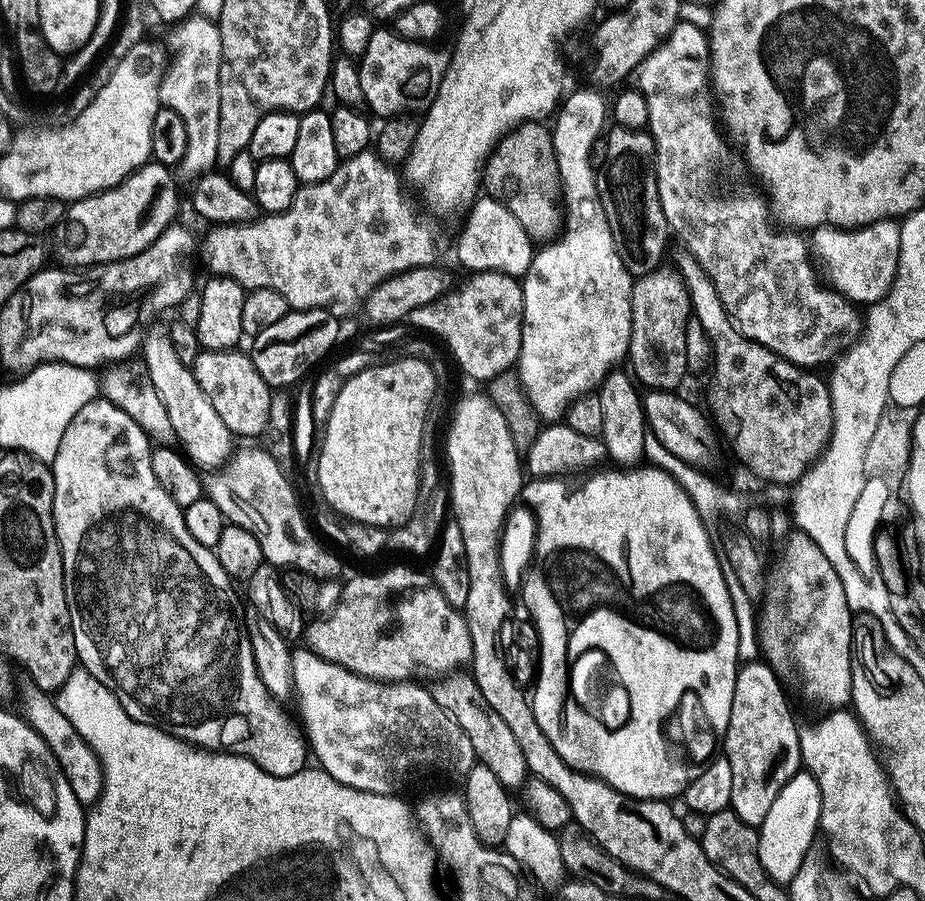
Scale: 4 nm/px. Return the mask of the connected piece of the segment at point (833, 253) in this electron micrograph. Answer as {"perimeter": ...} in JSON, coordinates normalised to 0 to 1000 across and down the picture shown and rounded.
{"perimeter":[[[950,244],[944,249],[935,249],[933,253],[892,251],[881,254],[876,266],[880,272],[880,284],[884,293],[886,287],[890,310],[903,323],[926,340],[942,340],[956,332],[971,300],[973,249],[969,244]]]}

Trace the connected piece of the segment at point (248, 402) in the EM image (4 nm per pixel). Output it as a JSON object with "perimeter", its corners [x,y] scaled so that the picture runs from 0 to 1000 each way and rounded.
{"perimeter":[[[218,388],[214,397],[205,405],[210,420],[214,420],[214,428],[218,428],[218,437],[227,442],[227,451],[231,451],[236,465],[244,468],[252,485],[284,485],[292,464],[292,446],[295,432],[279,415],[271,394],[261,388]]]}

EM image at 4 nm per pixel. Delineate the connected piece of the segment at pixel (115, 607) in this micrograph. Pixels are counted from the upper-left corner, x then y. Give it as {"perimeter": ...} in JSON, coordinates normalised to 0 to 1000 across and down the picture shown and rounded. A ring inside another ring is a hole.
{"perimeter":[[[105,442],[99,444],[93,451],[89,451],[89,455],[84,455],[84,459],[80,459],[80,464],[76,468],[76,473],[71,473],[71,482],[67,482],[67,491],[63,495],[63,504],[54,512],[54,518],[56,522],[56,529],[58,531],[58,557],[56,558],[56,574],[58,575],[58,584],[61,585],[61,595],[65,599],[65,614],[67,615],[67,628],[69,629],[69,644],[76,644],[78,648],[78,642],[80,646],[84,648],[84,661],[86,661],[86,673],[89,673],[89,679],[95,688],[95,695],[99,699],[99,704],[104,706],[105,714],[109,715],[110,721],[115,724],[115,731],[118,733],[121,738],[121,746],[125,747],[125,754],[130,756],[131,761],[124,768],[125,770],[143,770],[147,772],[151,779],[147,779],[147,784],[135,784],[134,787],[137,791],[141,791],[149,801],[154,801],[154,797],[158,797],[158,792],[162,795],[169,795],[169,797],[175,797],[175,811],[183,812],[186,817],[190,817],[195,821],[202,821],[204,826],[212,827],[213,830],[224,830],[226,832],[241,832],[244,835],[252,835],[255,839],[265,839],[267,844],[274,844],[283,855],[288,855],[294,861],[312,861],[314,859],[322,859],[330,852],[331,845],[334,842],[335,831],[331,825],[330,818],[326,816],[325,809],[302,786],[304,784],[297,772],[294,772],[290,768],[288,761],[283,757],[283,752],[280,750],[280,746],[277,743],[276,728],[272,725],[272,717],[269,710],[269,698],[264,693],[259,694],[255,689],[255,683],[259,679],[259,666],[255,663],[253,651],[253,645],[251,640],[244,637],[244,633],[240,633],[240,628],[236,624],[232,612],[223,606],[218,606],[218,602],[212,600],[210,593],[205,593],[205,588],[201,588],[201,579],[199,578],[199,570],[196,564],[188,557],[188,553],[184,553],[184,548],[179,548],[179,544],[175,544],[175,539],[171,539],[171,531],[166,531],[166,522],[162,517],[162,508],[164,507],[165,494],[162,492],[160,483],[154,477],[154,473],[149,473],[149,468],[145,468],[145,464],[141,464],[141,459],[136,459],[136,455],[132,455],[128,451],[123,451],[118,444],[111,442]],[[119,606],[123,606],[128,610],[138,610],[138,622],[132,623],[130,618],[122,619],[122,626],[119,626]]]}

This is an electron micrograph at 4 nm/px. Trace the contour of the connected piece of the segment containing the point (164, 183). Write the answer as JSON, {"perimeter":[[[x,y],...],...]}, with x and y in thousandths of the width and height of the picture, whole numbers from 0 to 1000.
{"perimeter":[[[161,180],[138,194],[125,209],[77,223],[69,232],[68,244],[55,259],[55,279],[56,275],[61,279],[66,294],[90,300],[103,293],[128,291],[158,277],[171,260],[187,252],[192,226],[190,204],[191,196],[183,183]]]}

